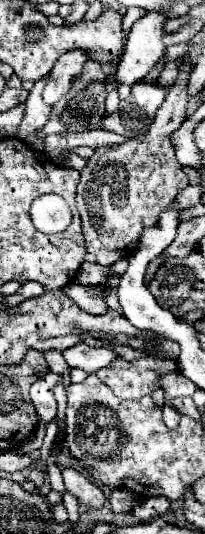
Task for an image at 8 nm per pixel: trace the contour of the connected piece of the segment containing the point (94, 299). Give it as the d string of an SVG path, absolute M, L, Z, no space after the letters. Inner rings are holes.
M68 283L68 287L64 287L64 293L76 301L86 313L92 313L92 315L104 315L108 311L108 305L106 305L106 297L104 297L104 291L100 291L102 287L106 287L104 283L100 285L78 285L78 283Z

